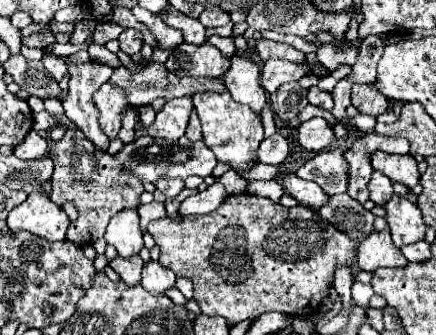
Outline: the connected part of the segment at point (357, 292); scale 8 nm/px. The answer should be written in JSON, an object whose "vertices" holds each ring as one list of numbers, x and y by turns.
{"vertices":[[355,281,355,285,353,285,353,301,357,303,357,305,361,305,361,307,365,307,365,309,369,309,369,299,371,299,371,295,373,295,373,289,371,289,371,285,367,283,367,285,363,285,363,283,359,283,359,281]]}

